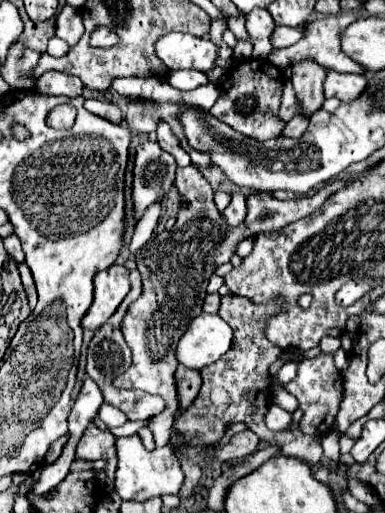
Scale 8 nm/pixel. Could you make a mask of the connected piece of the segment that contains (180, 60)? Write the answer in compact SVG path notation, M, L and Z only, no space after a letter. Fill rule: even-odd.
M185 33L163 35L155 43L155 51L169 69L197 69L203 73L215 67L219 55L219 47L209 39L197 39Z

